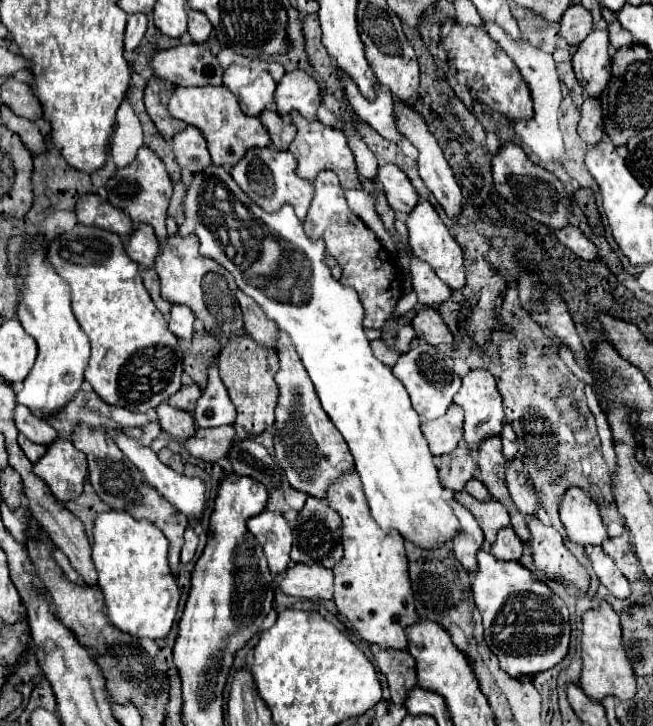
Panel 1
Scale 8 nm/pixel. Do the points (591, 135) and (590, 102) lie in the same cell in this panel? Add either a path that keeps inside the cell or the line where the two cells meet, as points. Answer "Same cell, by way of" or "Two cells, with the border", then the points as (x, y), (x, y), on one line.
Same cell, by way of (586, 119)

